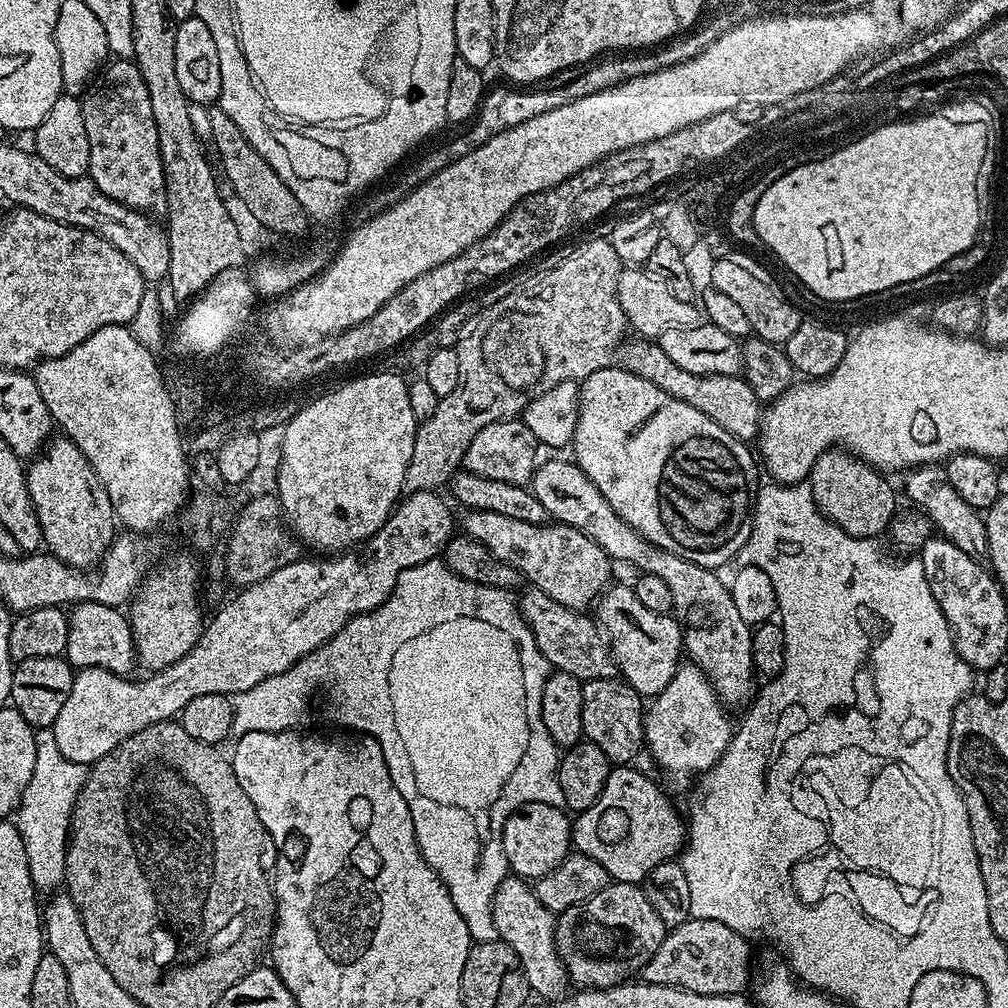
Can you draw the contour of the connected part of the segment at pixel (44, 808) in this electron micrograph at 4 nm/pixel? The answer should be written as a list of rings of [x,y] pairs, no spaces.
[[[42,728],[36,734],[36,765],[30,777],[30,786],[22,794],[18,809],[18,827],[24,840],[30,862],[30,874],[37,889],[59,889],[64,883],[64,859],[68,853],[68,838],[72,826],[72,808],[84,785],[85,765],[70,762],[58,750],[51,728]]]

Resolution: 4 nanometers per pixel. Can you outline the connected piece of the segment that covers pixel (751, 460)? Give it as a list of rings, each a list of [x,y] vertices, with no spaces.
[[[622,366],[603,368],[586,377],[580,384],[580,413],[570,448],[571,451],[576,451],[576,456],[574,455],[576,465],[583,470],[586,478],[590,478],[590,482],[594,482],[594,486],[598,486],[598,490],[602,490],[602,498],[606,498],[606,502],[610,502],[610,506],[614,506],[618,515],[627,524],[634,526],[634,530],[638,534],[642,534],[649,542],[657,544],[659,548],[670,554],[678,554],[690,562],[698,562],[698,566],[703,568],[720,570],[727,560],[729,562],[735,561],[737,554],[740,553],[746,542],[746,538],[750,538],[754,501],[758,487],[758,479],[756,480],[758,460],[753,449],[751,452],[748,449],[751,447],[745,441],[736,440],[734,434],[722,430],[722,426],[718,426],[718,422],[706,418],[706,414],[702,414],[702,410],[694,410],[694,406],[688,406],[686,402],[666,394],[666,390],[658,390],[658,386],[654,386],[654,382],[650,382],[633,372],[627,372]]]

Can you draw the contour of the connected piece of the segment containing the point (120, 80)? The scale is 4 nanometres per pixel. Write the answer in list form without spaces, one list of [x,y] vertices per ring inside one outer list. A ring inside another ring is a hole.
[[[119,58],[103,69],[103,76],[100,88],[93,87],[82,100],[86,138],[90,138],[88,176],[102,194],[122,202],[127,208],[145,214],[163,213],[168,207],[166,178],[158,146],[158,126],[154,126],[154,110],[150,110],[146,82],[142,82],[135,62]]]

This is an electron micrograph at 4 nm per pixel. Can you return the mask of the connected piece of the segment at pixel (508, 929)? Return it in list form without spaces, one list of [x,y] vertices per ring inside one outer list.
[[[515,874],[505,876],[492,899],[492,913],[496,935],[518,954],[529,989],[549,1002],[565,999],[570,992],[570,981],[556,949],[556,916],[538,902],[535,887]]]

